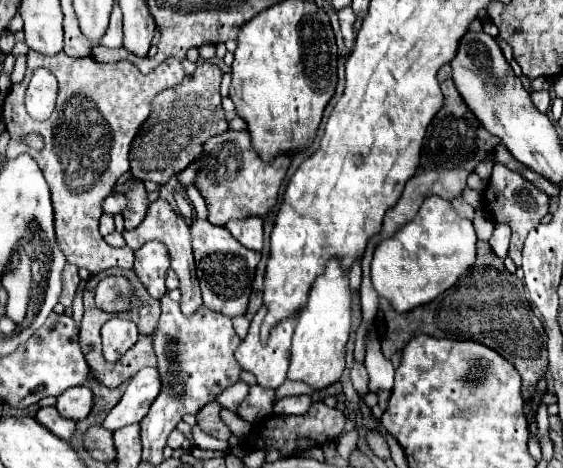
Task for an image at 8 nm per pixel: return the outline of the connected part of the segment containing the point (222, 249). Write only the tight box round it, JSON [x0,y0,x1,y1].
[190,221,260,317]

